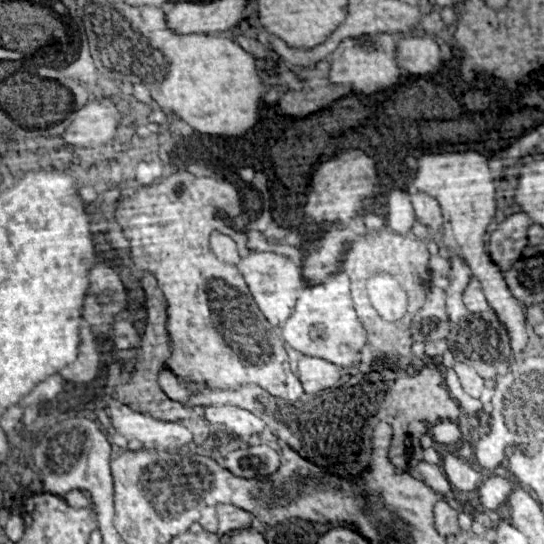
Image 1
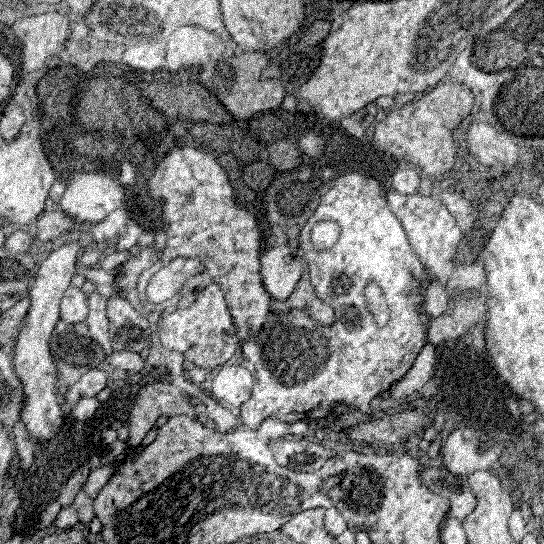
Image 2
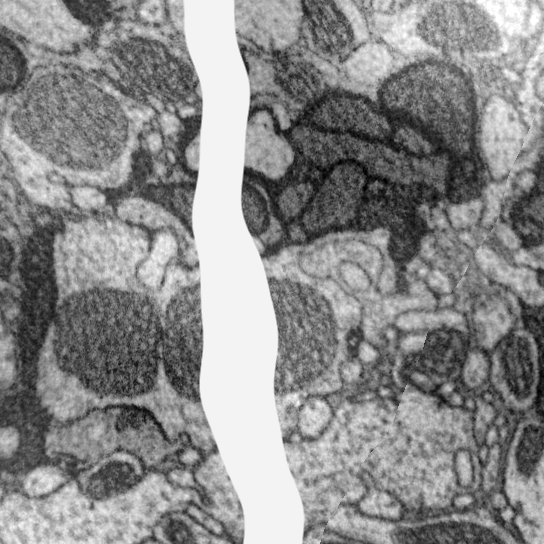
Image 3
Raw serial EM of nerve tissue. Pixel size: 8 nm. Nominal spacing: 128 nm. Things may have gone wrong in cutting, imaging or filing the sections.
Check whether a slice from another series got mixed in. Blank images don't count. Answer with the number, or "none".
none

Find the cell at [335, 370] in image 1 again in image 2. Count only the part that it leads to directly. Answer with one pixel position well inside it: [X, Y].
[231, 386]

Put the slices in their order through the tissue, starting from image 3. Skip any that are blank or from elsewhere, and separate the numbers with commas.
3, 2, 1

